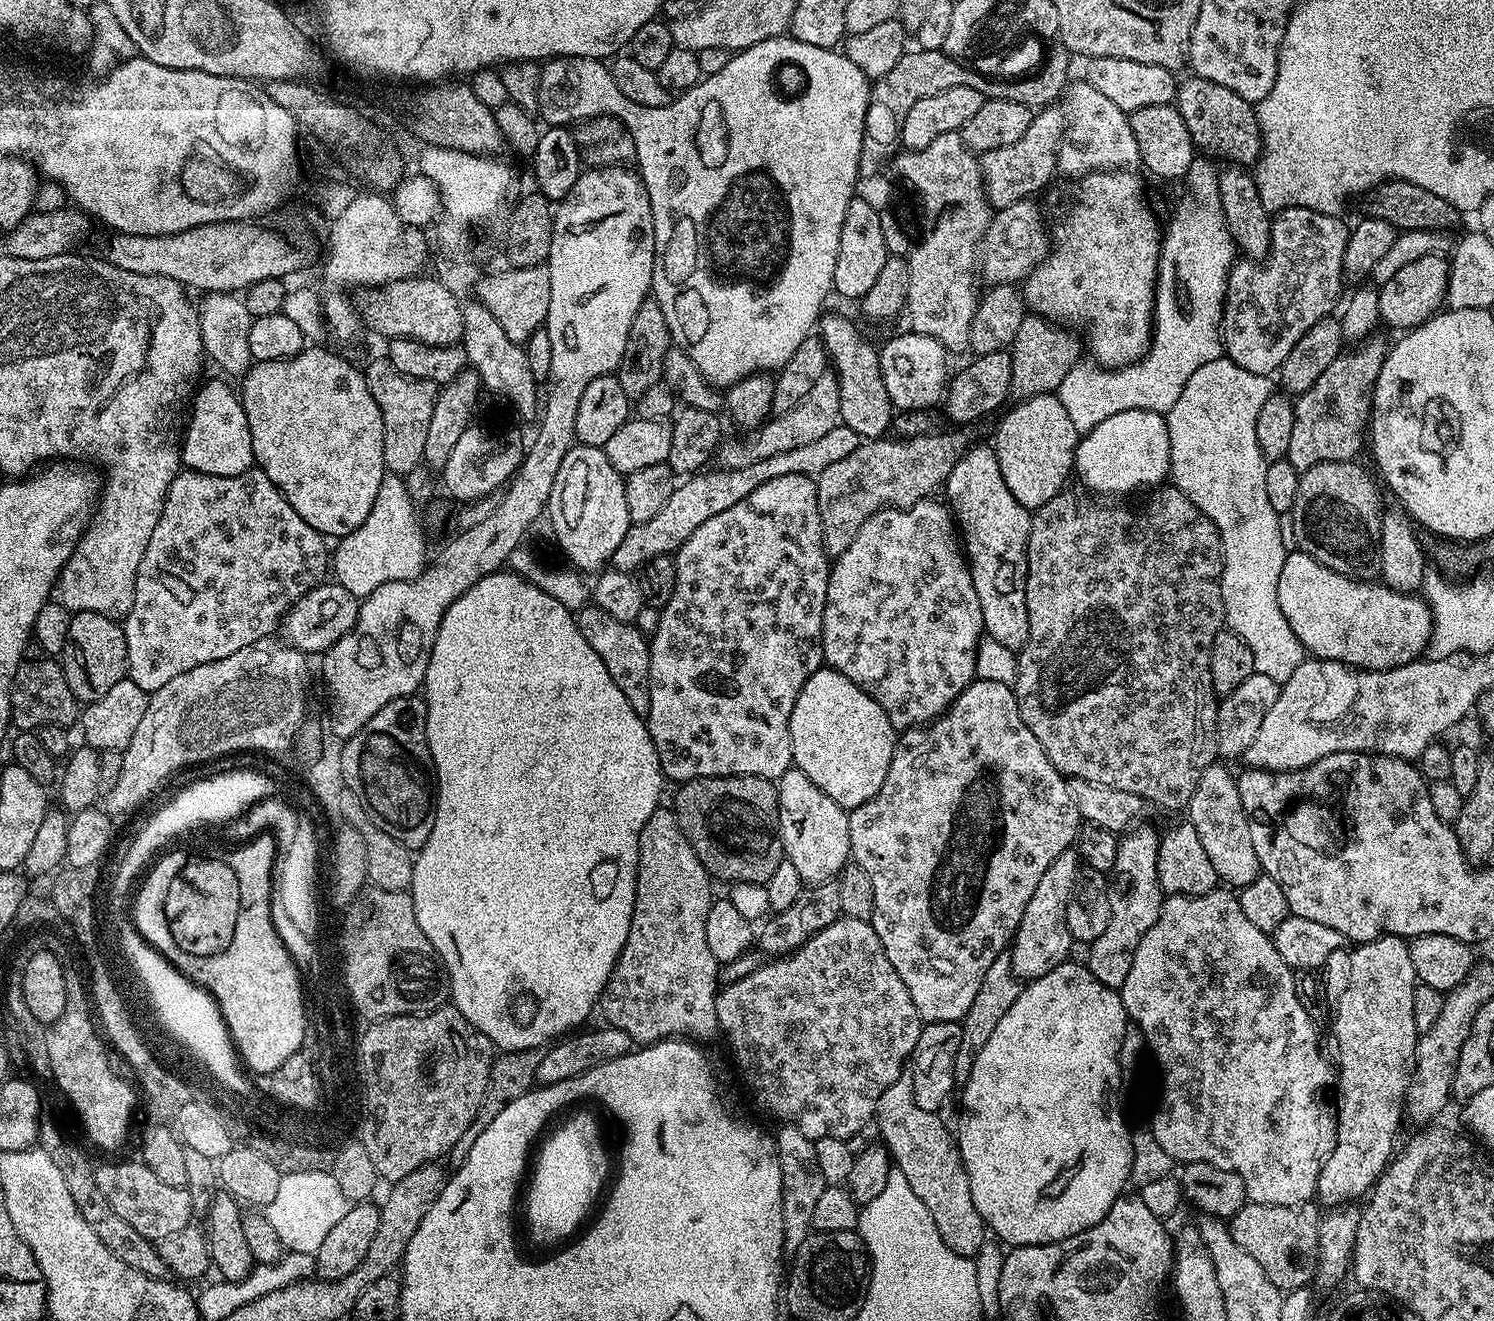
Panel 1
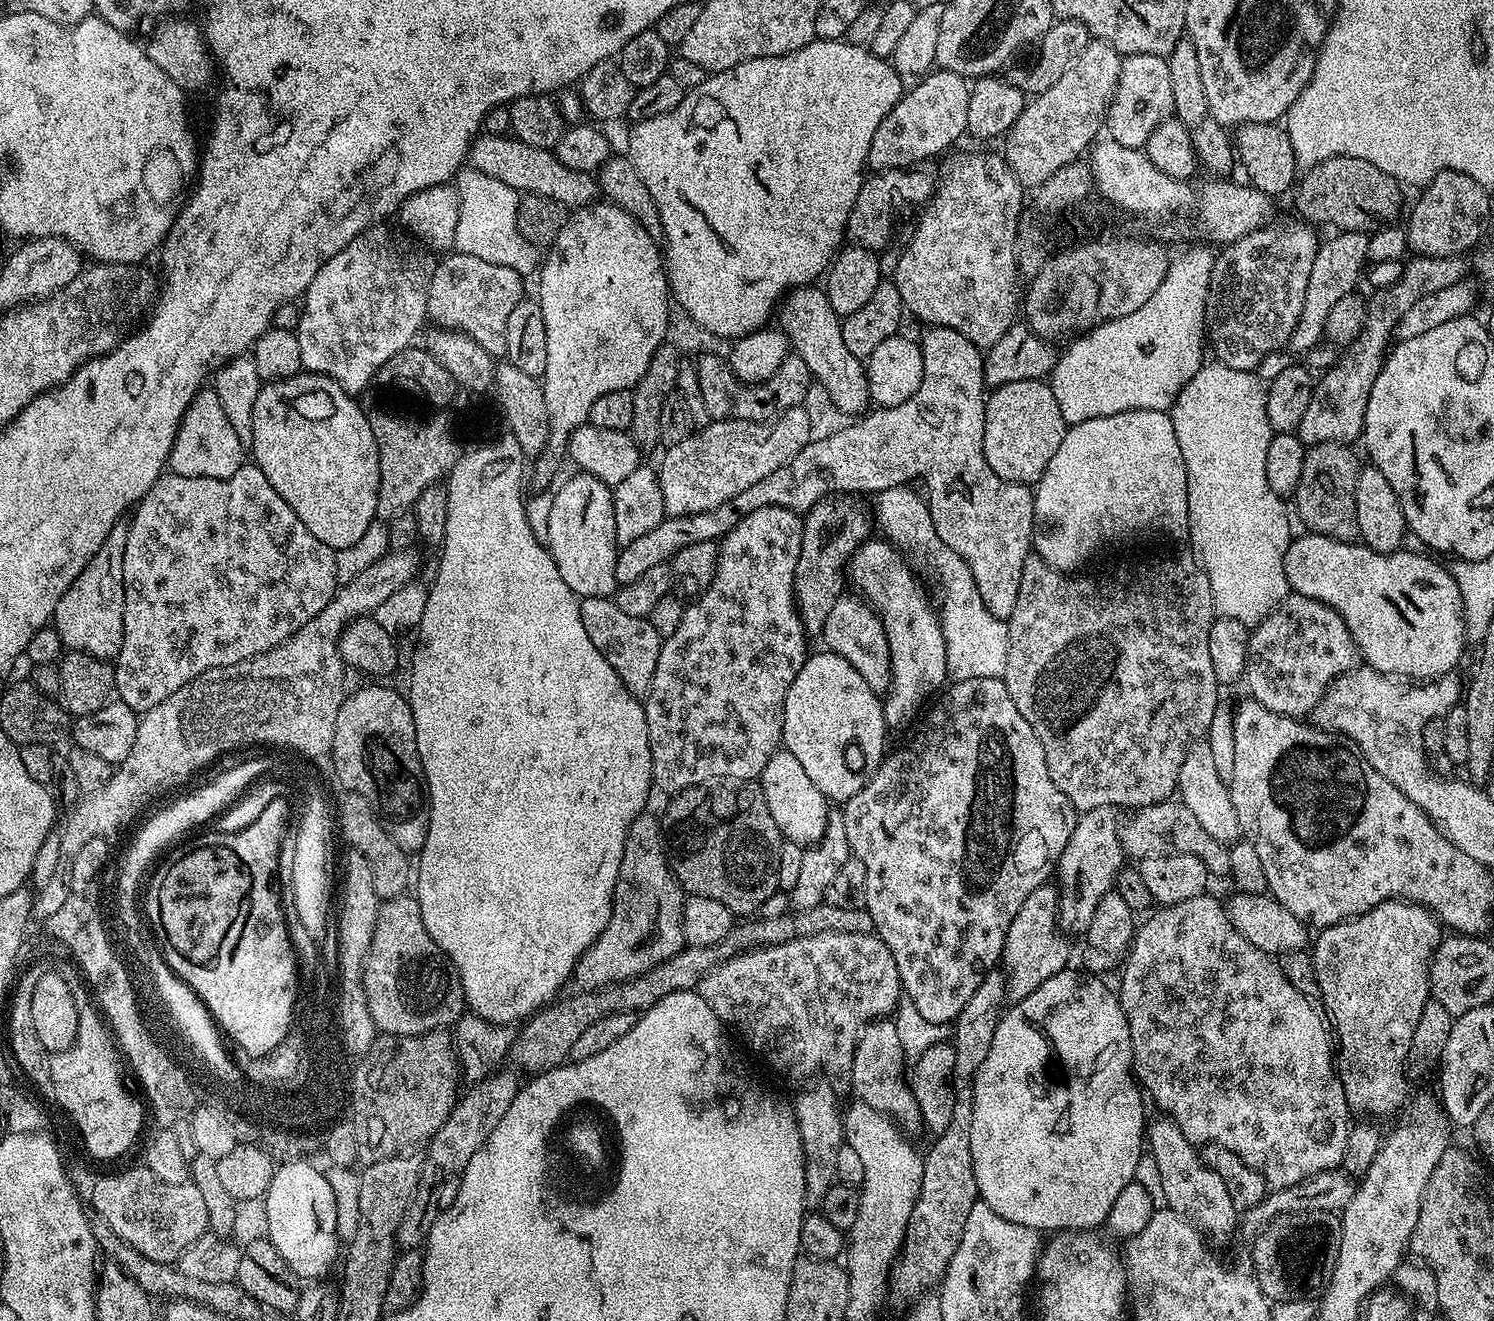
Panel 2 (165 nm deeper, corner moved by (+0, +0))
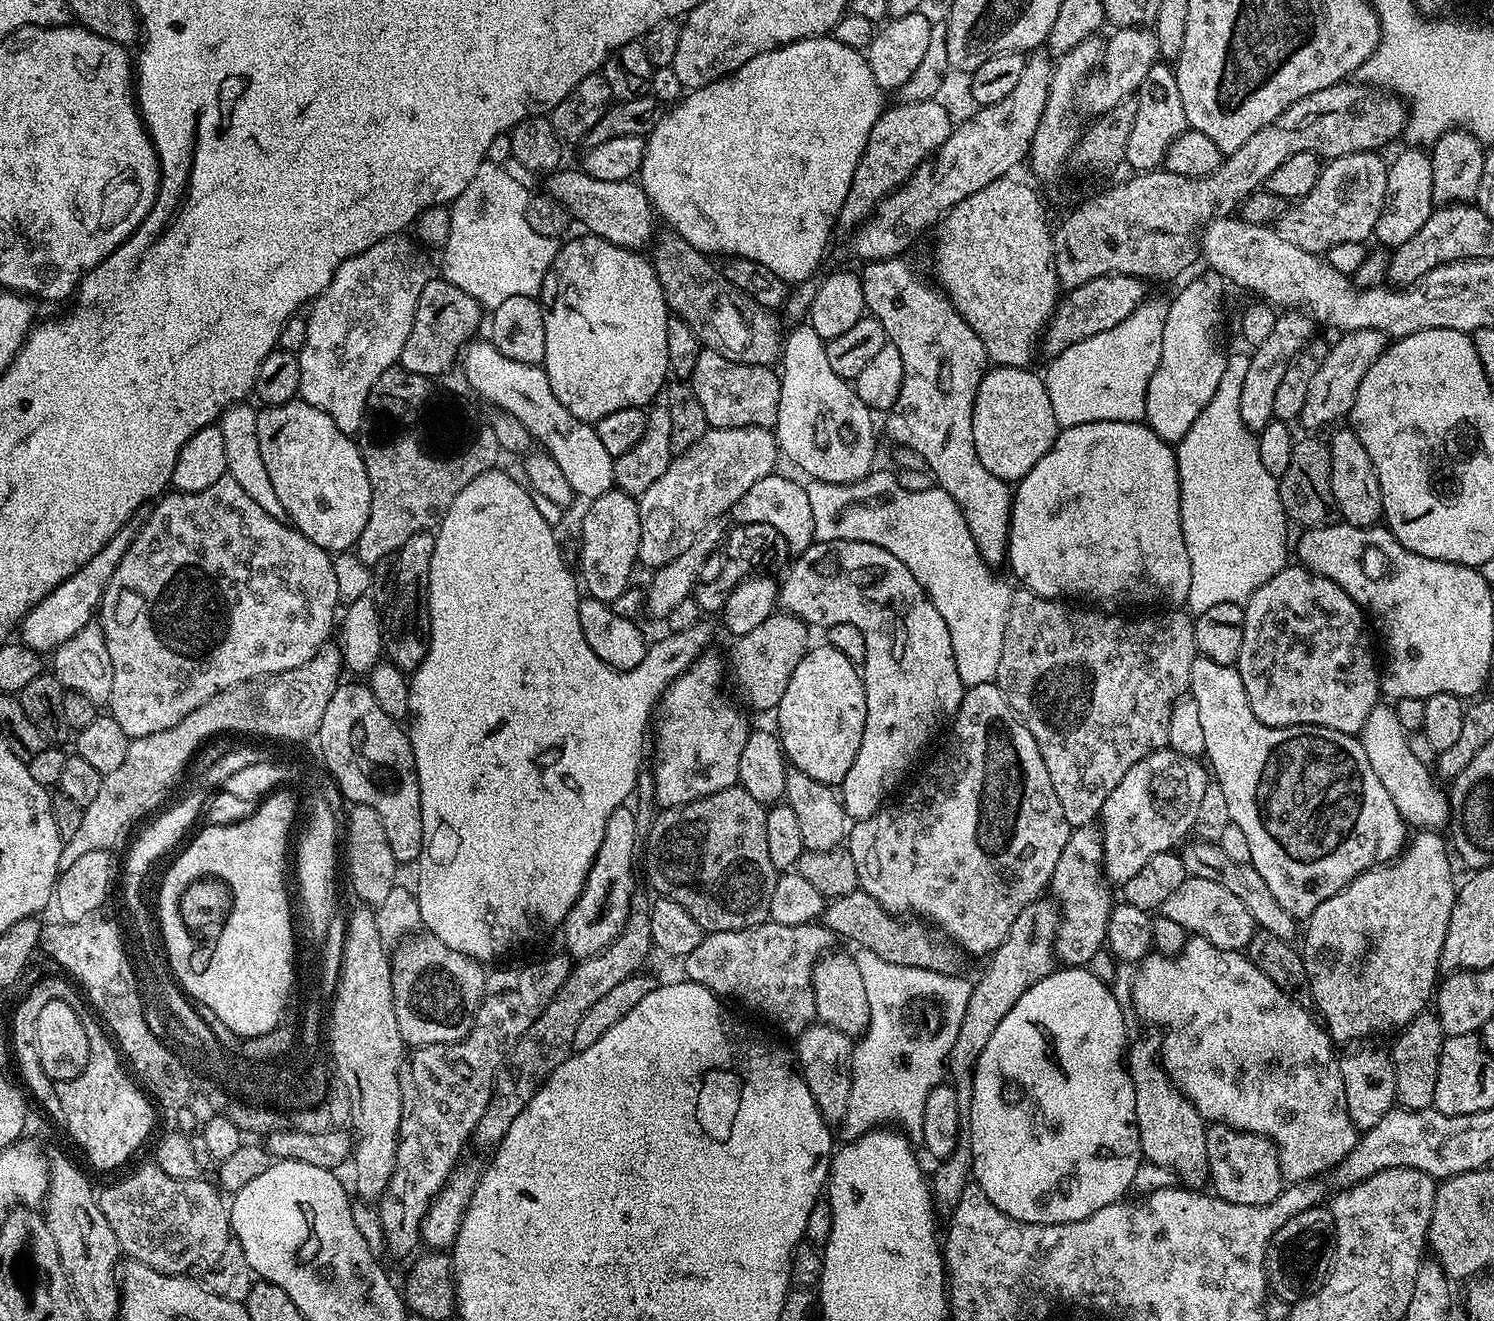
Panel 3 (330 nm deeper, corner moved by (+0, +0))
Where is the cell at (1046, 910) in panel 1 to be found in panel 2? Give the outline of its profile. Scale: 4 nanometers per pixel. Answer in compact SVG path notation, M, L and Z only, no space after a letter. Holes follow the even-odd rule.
M1106 806L1080 812L1070 834L1070 842L1066 842L1066 850L1062 850L1060 861L1056 863L1054 876L1060 879L1058 923L1065 933L1087 933L1098 902L1102 902L1102 898L1113 891L1117 873L1125 867L1126 857L1120 841L1121 821L1116 820L1116 814L1116 808Z

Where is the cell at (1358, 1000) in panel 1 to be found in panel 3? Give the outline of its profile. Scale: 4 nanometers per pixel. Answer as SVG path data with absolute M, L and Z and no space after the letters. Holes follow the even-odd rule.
M1436 830L1417 831L1407 841L1404 851L1395 860L1383 866L1369 868L1368 871L1362 873L1358 878L1350 881L1338 894L1334 894L1334 898L1326 898L1326 902L1322 902L1322 906L1318 906L1318 910L1314 910L1314 914L1307 917L1306 924L1308 924L1308 929L1305 932L1303 929L1302 932L1302 940L1304 936L1302 955L1304 957L1304 965L1306 966L1306 974L1308 975L1307 991L1310 993L1310 996L1312 992L1312 1000L1316 1003L1317 1008L1315 1008L1315 1011L1318 1013L1319 1019L1322 1021L1328 1035L1332 1037L1337 1045L1348 1044L1351 1040L1364 1042L1367 1041L1364 1040L1367 1036L1376 1036L1379 1032L1393 1031L1392 1033L1395 1033L1397 1030L1403 1030L1417 1015L1424 1012L1433 1003L1434 993L1438 987L1438 977L1442 972L1440 966L1442 946L1446 942L1446 929L1450 927L1450 914L1454 910L1454 902L1456 901L1456 893L1458 891L1458 880L1452 877L1452 864L1448 861L1450 848L1446 843L1445 837L1443 840L1440 835L1441 833Z

